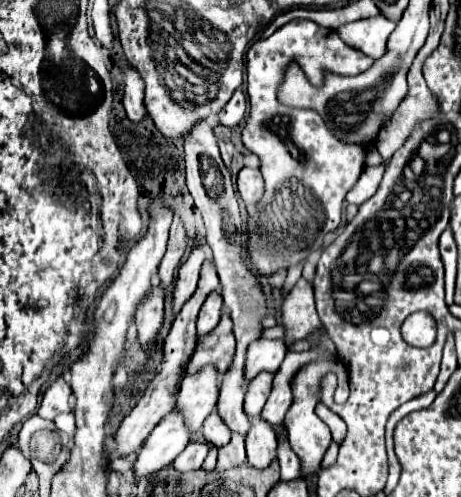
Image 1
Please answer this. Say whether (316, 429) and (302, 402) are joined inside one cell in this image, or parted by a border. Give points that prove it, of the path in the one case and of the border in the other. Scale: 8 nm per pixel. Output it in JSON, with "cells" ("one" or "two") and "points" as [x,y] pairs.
{"cells":"one","points":[[308,417]]}

